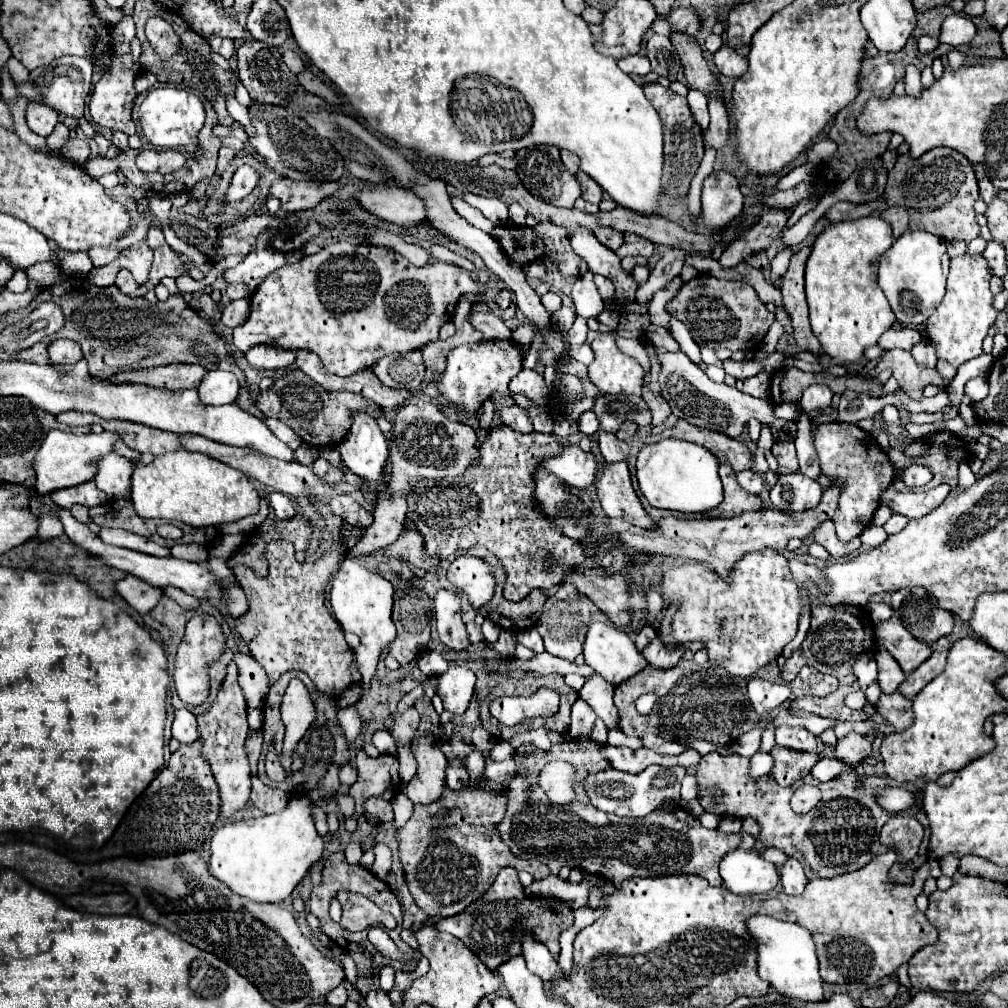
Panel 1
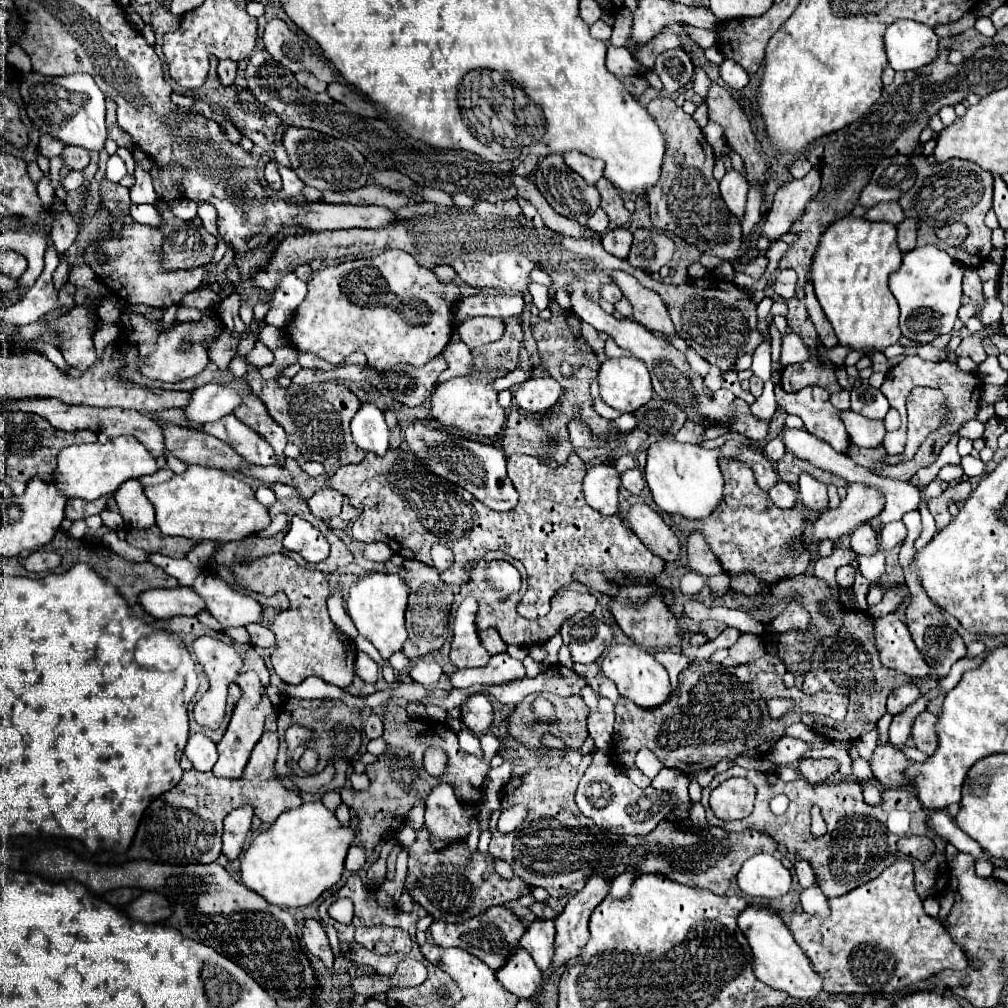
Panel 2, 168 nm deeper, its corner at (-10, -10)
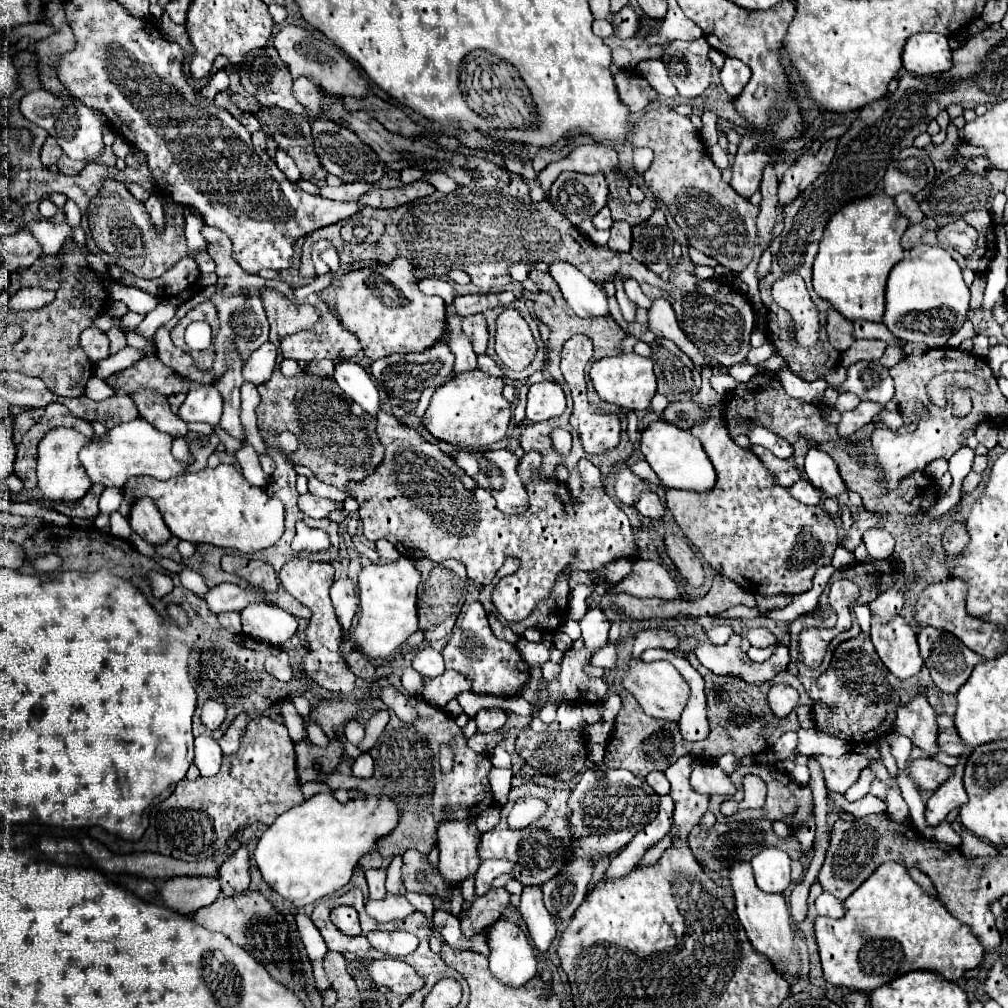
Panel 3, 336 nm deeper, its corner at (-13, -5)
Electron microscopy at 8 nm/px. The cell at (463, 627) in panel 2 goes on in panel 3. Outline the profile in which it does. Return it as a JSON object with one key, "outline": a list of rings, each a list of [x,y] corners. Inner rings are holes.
{"outline":[[[478,601],[468,605],[460,627],[456,627],[452,631],[452,637],[450,637],[448,645],[444,647],[442,655],[446,661],[446,669],[454,669],[454,671],[460,671],[460,673],[472,677],[474,693],[512,697],[514,693],[518,693],[518,689],[528,679],[528,667],[520,659],[516,647],[506,641],[500,641],[492,635],[488,619],[486,619],[486,611]]]}

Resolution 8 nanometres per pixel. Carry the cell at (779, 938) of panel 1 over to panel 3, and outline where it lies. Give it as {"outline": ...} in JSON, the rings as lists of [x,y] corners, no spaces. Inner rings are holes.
{"outline":[[[734,863],[730,867],[730,881],[734,889],[734,899],[736,899],[736,913],[746,929],[746,935],[752,943],[752,947],[762,953],[774,967],[780,967],[784,975],[790,977],[800,977],[800,953],[794,943],[794,931],[792,931],[792,921],[788,913],[788,905],[782,895],[778,893],[764,893],[762,889],[756,887],[754,875],[750,869],[750,863]]]}

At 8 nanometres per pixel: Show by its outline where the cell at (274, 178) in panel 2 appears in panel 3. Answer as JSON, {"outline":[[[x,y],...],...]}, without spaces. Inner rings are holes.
{"outline":[[[278,151],[278,153],[276,153],[276,157],[274,157],[274,161],[276,161],[278,169],[286,175],[286,179],[288,179],[288,181],[296,183],[296,181],[300,179],[300,171],[298,171],[296,163],[294,163],[294,161],[284,153],[284,151]]]}

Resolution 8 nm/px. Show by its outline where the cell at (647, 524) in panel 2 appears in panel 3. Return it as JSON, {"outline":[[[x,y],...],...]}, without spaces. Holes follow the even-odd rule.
{"outline":[[[666,533],[664,537],[664,547],[666,547],[666,553],[668,557],[674,561],[676,569],[680,571],[680,575],[694,587],[700,587],[702,581],[704,581],[704,571],[702,571],[702,565],[696,557],[696,553],[690,549],[688,543],[684,543],[680,537],[672,535],[672,533]]]}

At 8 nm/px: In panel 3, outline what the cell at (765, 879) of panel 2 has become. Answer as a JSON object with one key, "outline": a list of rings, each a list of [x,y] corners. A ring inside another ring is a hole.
{"outline":[[[774,847],[764,849],[750,861],[756,885],[766,893],[782,893],[792,883],[790,857]]]}

